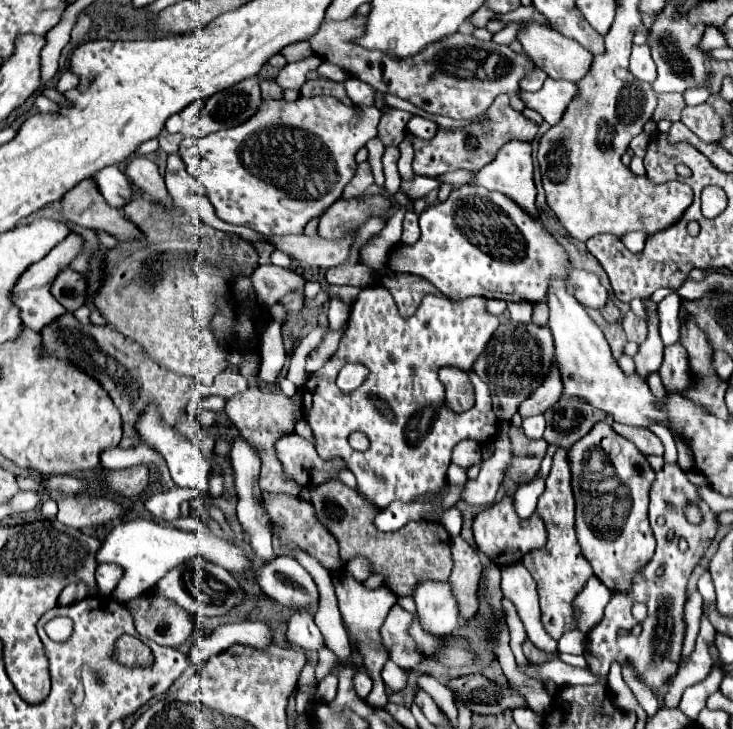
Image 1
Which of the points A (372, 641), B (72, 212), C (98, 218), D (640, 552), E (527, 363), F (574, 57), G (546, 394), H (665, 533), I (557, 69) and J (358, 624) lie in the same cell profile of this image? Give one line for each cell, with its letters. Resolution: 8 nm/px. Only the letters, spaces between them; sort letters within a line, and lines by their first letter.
A J
B C
D
E
F I
G
H

